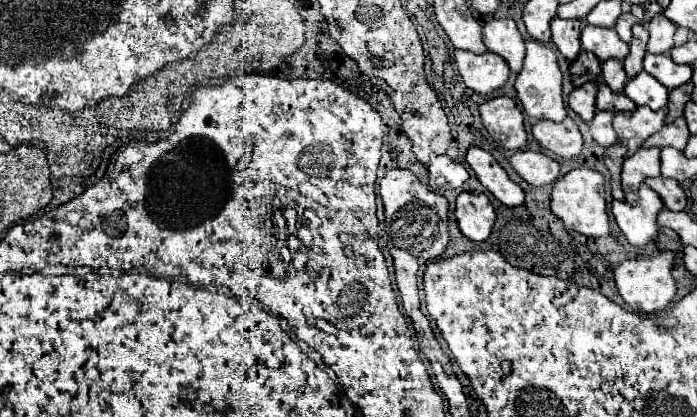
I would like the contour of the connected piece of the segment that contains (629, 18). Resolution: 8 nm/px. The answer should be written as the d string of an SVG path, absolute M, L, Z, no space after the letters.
M622 13L618 17L618 37L624 43L630 43L630 39L632 39L632 25L634 25L634 15L632 13Z

